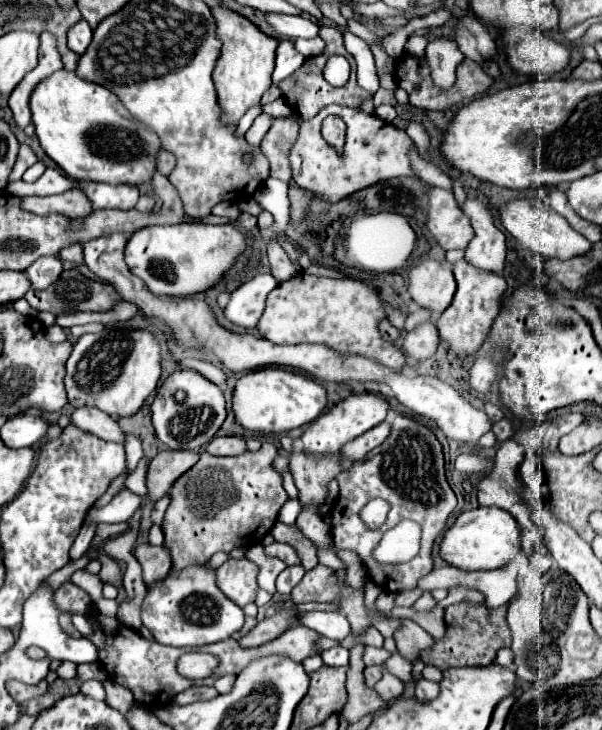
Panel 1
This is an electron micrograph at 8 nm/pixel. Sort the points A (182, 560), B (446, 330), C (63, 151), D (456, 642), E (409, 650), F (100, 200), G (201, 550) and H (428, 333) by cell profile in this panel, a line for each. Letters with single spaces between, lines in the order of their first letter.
A G
B
C
D
E
F
H

